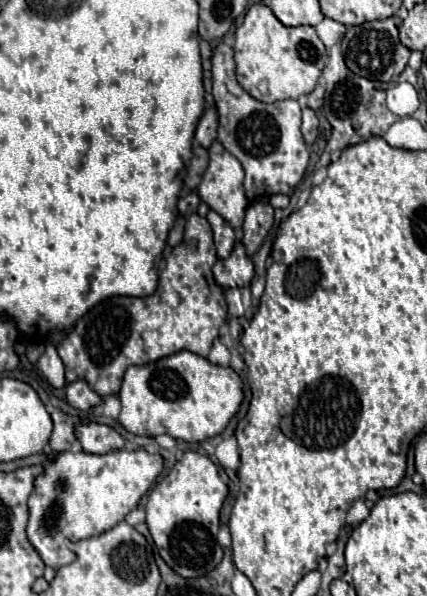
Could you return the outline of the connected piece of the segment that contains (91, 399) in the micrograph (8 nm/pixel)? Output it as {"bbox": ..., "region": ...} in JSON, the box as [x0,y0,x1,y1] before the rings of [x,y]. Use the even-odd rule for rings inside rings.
{"bbox":[66,377,102,411],"region":[[[80,377],[80,379],[76,379],[76,381],[72,381],[72,383],[66,385],[66,401],[74,409],[86,411],[90,407],[96,407],[102,401],[102,397],[88,385],[88,381],[84,381]]]}

